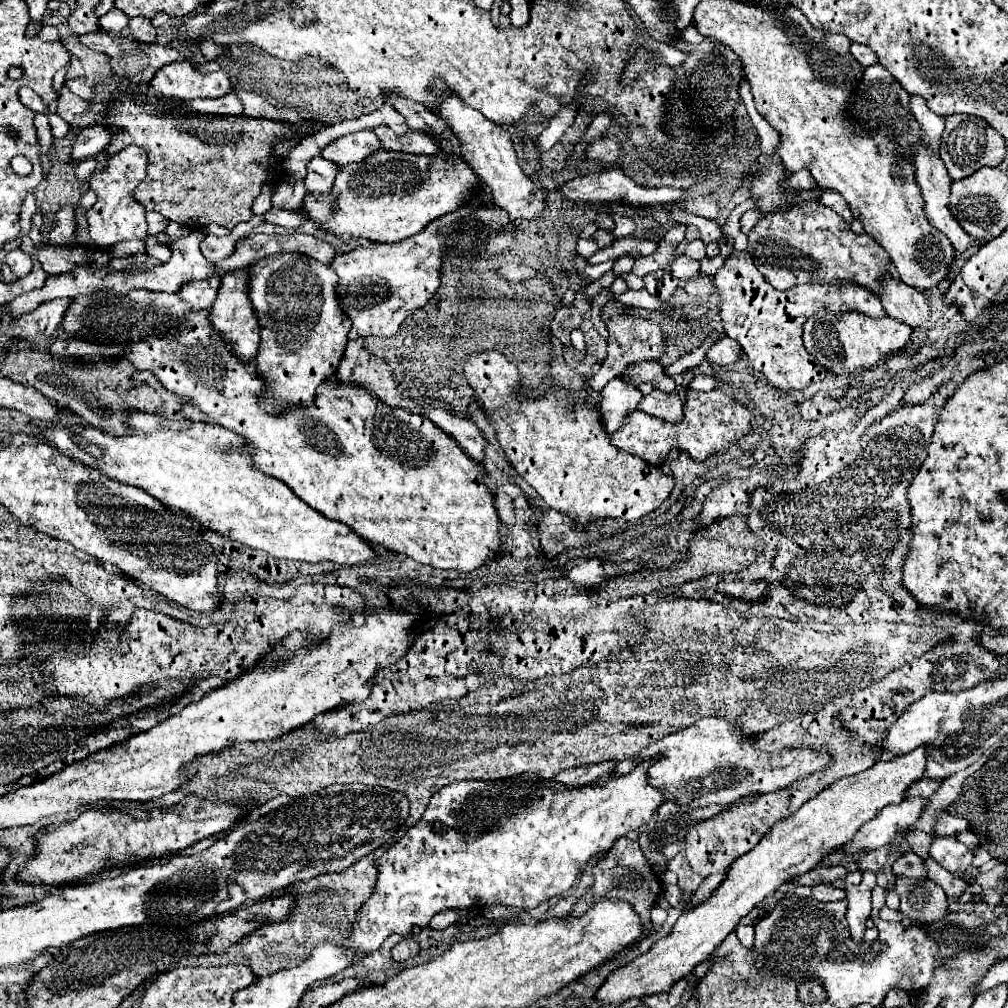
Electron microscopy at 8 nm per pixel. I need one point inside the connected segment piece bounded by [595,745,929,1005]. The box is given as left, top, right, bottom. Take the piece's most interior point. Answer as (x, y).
(796, 844)

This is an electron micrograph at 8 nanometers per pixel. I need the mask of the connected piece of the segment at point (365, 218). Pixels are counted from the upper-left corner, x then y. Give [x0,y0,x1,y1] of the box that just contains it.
[303,151,479,243]

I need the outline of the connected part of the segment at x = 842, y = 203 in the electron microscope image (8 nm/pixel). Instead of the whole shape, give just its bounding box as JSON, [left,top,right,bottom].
[815,187,853,223]

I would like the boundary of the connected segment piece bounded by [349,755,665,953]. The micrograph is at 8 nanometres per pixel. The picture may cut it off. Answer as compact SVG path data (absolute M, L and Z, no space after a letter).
M655 755L655 759L647 759L647 761L641 761L631 773L627 775L619 775L619 777L609 777L607 781L597 781L597 783L591 783L591 785L583 785L583 787L565 787L553 779L545 781L541 779L539 775L531 773L531 775L519 775L519 777L509 777L509 779L499 779L499 781L457 781L457 783L451 783L451 785L445 785L443 789L439 789L431 801L429 801L429 807L425 809L423 817L405 833L403 839L399 839L393 847L389 847L375 863L379 863L379 873L377 873L377 885L373 889L373 895L367 899L367 903L359 909L357 913L357 921L355 921L355 931L353 931L353 937L349 941L349 947L357 949L357 951L375 951L381 947L381 943L393 935L393 933L399 933L399 935L409 935L413 925L419 925L419 927L425 927L429 925L431 917L443 909L459 909L459 907L481 907L481 905L505 905L505 907L517 907L517 909L533 909L537 907L541 901L545 899L551 899L551 897L557 897L561 895L563 891L567 891L579 869L591 859L591 857L597 857L599 853L605 853L609 851L617 839L625 837L627 833L631 831L637 831L639 827L643 827L645 823L649 823L649 819L653 817L653 813L665 803L665 795L653 787L649 783L649 767L659 761L659 755Z

